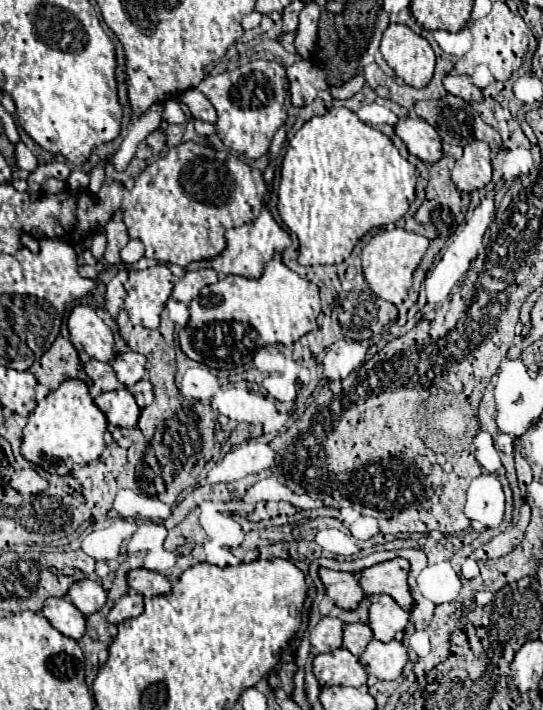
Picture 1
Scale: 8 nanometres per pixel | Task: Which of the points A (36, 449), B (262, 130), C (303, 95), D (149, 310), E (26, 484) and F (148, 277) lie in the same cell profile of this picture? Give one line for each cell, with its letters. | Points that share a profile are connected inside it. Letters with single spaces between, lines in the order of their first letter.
A
B
C
D F
E

